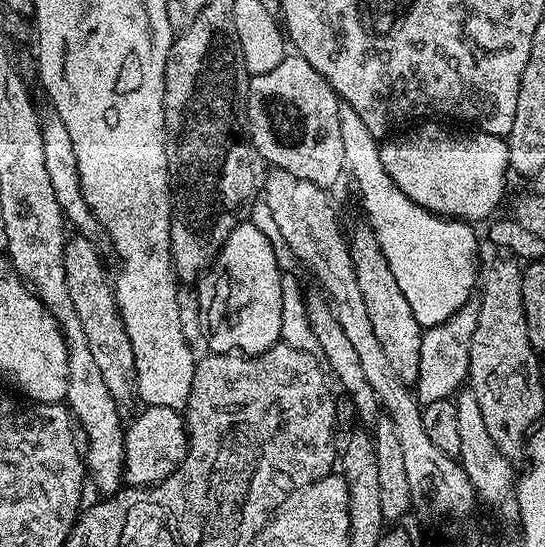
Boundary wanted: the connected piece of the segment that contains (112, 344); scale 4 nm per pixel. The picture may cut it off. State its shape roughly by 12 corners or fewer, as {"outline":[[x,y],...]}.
{"outline":[[71,235],[68,295],[114,400],[136,396],[136,360],[98,246]]}

